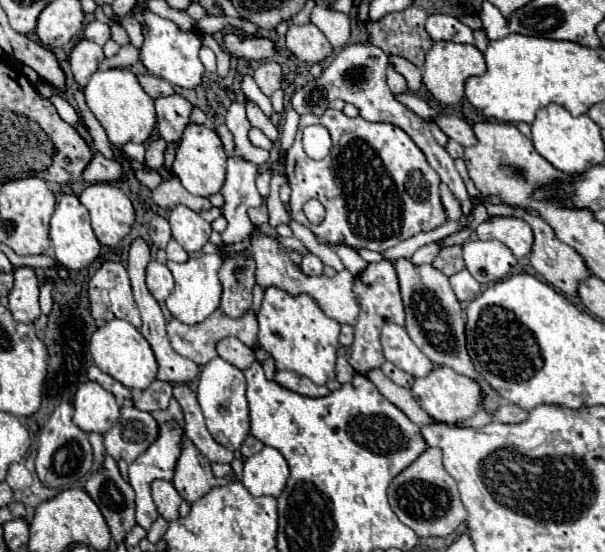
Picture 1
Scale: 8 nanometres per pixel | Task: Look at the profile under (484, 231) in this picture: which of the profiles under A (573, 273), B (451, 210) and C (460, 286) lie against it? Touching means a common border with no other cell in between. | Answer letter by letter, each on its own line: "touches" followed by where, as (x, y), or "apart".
A: touches (525, 222)
B: apart
C: apart

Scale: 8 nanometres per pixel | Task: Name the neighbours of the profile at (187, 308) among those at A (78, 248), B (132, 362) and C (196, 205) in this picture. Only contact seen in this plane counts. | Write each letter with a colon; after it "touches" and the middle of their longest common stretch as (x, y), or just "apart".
A: apart
B: apart
C: apart

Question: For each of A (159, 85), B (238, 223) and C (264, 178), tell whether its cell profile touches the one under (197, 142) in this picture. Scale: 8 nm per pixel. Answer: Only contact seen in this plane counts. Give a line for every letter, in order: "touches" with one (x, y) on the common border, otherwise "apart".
A: apart
B: touches (225, 174)
C: apart

